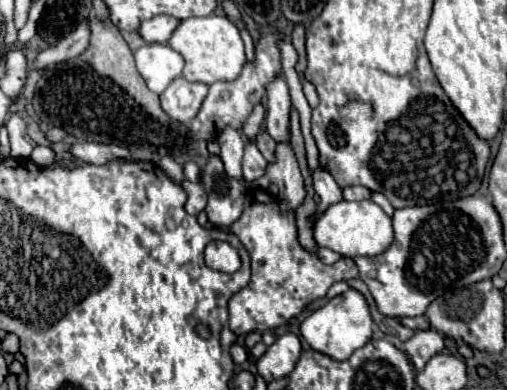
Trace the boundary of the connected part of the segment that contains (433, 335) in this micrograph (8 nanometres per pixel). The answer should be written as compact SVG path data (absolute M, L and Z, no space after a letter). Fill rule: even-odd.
M418 330L410 340L400 344L412 366L424 366L434 354L444 350L444 338L436 330Z

